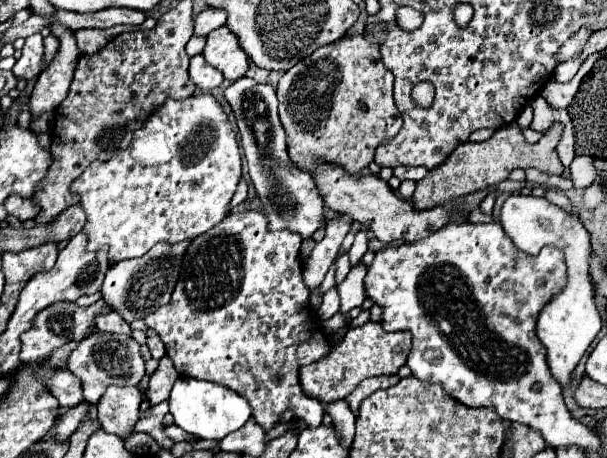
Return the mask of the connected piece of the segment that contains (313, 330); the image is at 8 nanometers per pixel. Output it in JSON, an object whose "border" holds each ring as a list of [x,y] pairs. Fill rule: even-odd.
{"border":[[[260,211],[230,213],[214,229],[192,241],[170,303],[146,317],[146,325],[160,335],[166,355],[180,375],[212,381],[236,391],[250,403],[252,419],[264,431],[270,431],[286,411],[292,411],[296,419],[304,419],[308,427],[318,427],[324,413],[322,403],[304,395],[298,383],[298,369],[330,351],[320,325],[308,323],[312,309],[308,303],[310,291],[302,283],[300,243],[302,237],[298,233],[270,231]]]}

